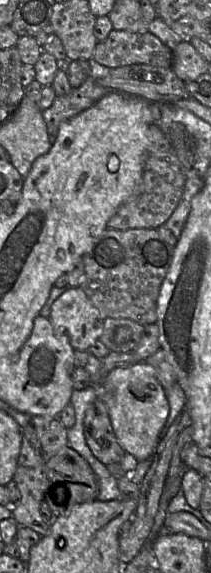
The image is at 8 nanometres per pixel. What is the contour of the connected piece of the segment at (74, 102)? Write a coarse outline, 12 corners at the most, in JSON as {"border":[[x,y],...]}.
{"border":[[93,58],[90,75],[42,111],[51,144],[62,122],[95,104],[109,89],[96,79],[113,68]]}

